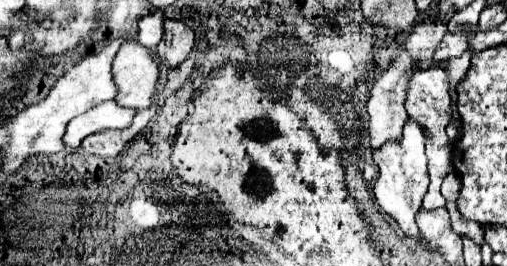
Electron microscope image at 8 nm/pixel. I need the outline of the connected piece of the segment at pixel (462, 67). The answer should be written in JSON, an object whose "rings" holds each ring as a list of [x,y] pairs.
{"rings":[[[467,51],[463,57],[457,57],[457,59],[449,61],[447,65],[443,65],[443,69],[449,73],[449,88],[451,98],[453,99],[453,119],[459,119],[457,105],[455,105],[455,99],[457,99],[456,86],[461,81],[461,77],[469,71],[471,57],[473,57],[473,53]]]}

